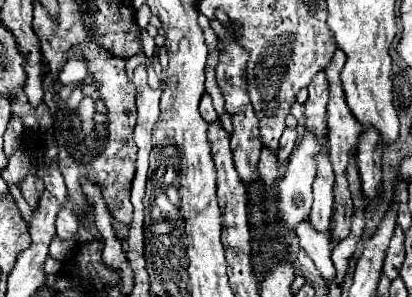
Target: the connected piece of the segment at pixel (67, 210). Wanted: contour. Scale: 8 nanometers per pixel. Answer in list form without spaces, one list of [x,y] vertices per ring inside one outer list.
[[[62,207],[62,211],[58,213],[56,219],[56,235],[62,239],[72,239],[78,231],[78,217],[76,211],[72,207]]]

